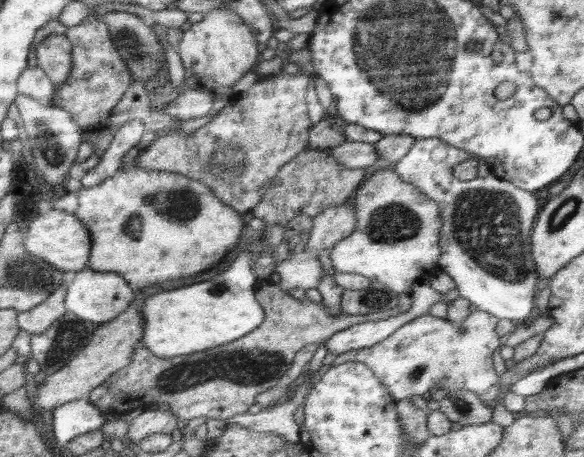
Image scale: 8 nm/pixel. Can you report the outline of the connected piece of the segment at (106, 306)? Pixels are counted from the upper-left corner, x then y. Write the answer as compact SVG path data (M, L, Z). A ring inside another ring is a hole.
M88 267L74 273L72 282L65 293L64 305L68 312L74 313L81 319L104 324L115 320L132 304L135 291L125 281L121 274L113 272L98 272Z

